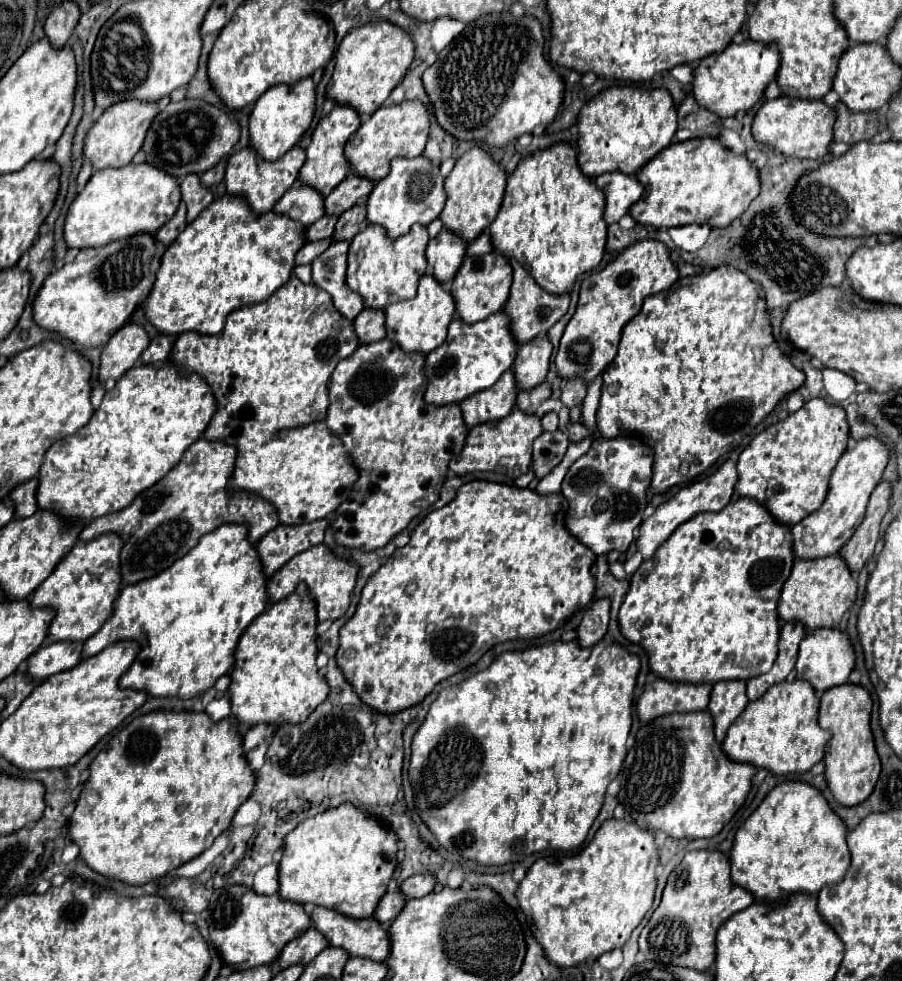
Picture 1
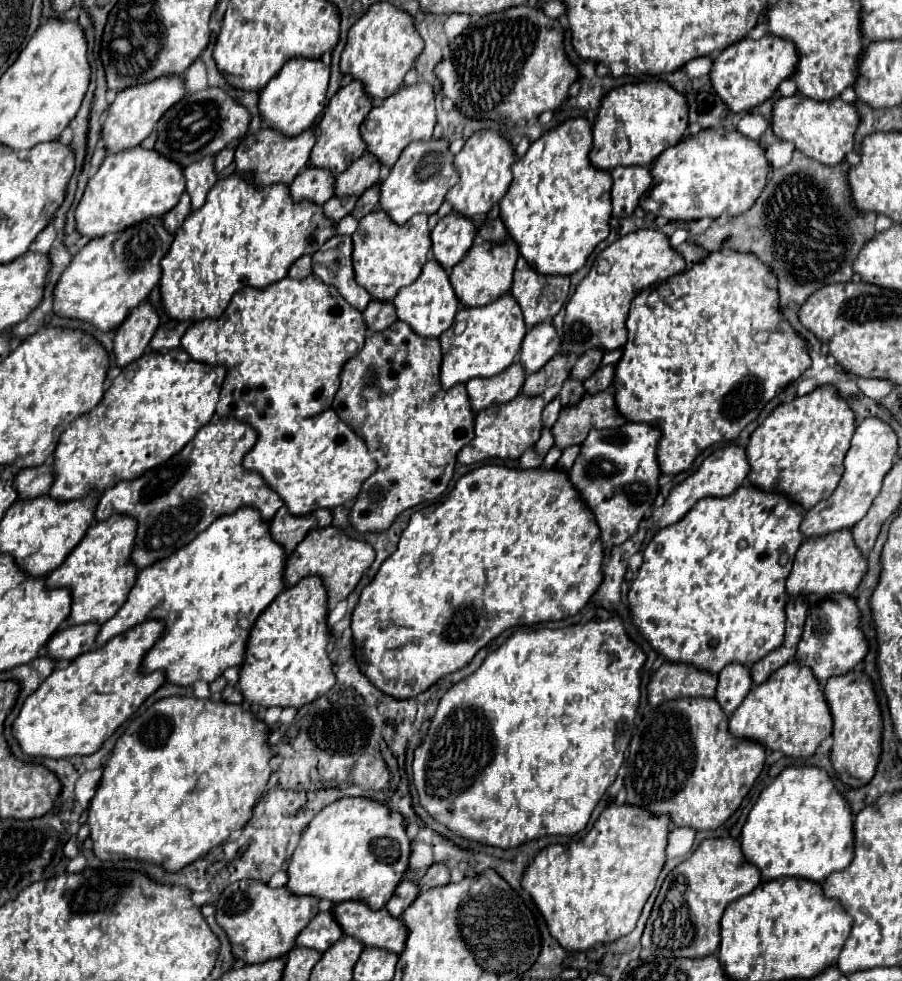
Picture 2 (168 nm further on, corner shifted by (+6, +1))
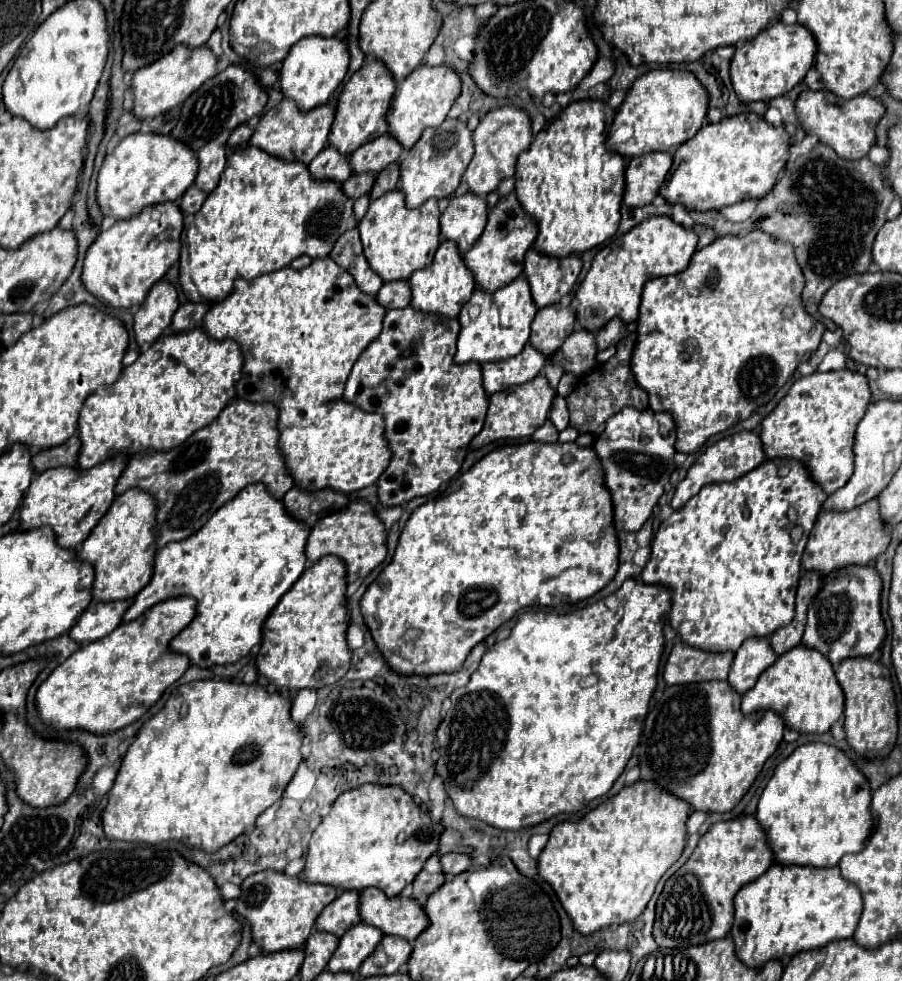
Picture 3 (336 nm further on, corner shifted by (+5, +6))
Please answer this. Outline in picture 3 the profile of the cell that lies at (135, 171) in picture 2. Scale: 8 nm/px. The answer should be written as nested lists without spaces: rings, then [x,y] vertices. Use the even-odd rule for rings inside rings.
[[[131,133],[127,135],[103,161],[97,177],[97,201],[103,215],[115,219],[127,219],[137,215],[147,205],[157,205],[165,201],[177,201],[187,187],[193,185],[199,163],[189,147],[183,147],[171,135],[157,133]]]

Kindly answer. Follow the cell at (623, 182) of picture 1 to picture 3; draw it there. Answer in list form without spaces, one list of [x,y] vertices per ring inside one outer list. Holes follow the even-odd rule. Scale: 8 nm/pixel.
[[[653,151],[651,155],[633,157],[627,165],[627,187],[625,187],[625,205],[629,207],[643,207],[649,205],[663,185],[669,169],[673,165],[671,153]]]

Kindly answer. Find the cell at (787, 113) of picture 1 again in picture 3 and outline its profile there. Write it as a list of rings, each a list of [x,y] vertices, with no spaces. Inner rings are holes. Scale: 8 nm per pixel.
[[[805,89],[797,99],[797,115],[807,131],[807,135],[817,135],[823,145],[835,149],[843,159],[861,159],[869,153],[875,143],[875,127],[883,117],[883,103],[869,95],[859,95],[853,99],[841,99],[831,91],[813,91]]]

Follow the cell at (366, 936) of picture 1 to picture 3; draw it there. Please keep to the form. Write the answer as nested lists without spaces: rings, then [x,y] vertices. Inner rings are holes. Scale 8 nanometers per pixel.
[[[377,887],[361,891],[361,919],[383,929],[385,935],[397,935],[409,943],[429,927],[423,905],[405,895],[387,897]]]

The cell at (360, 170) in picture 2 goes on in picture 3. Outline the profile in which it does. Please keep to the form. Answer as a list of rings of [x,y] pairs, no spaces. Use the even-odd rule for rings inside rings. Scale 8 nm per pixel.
[[[385,133],[379,139],[373,139],[351,153],[353,173],[367,173],[367,171],[379,173],[389,163],[397,161],[401,153],[403,153],[401,143],[395,141],[395,137],[391,137],[389,133]]]

